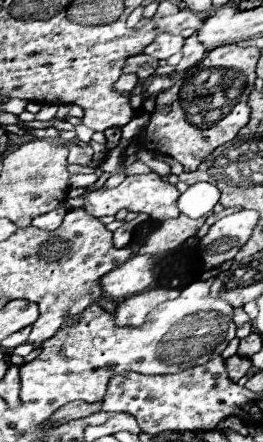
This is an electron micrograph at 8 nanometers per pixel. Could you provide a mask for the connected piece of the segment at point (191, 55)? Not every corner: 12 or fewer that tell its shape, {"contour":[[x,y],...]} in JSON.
{"contour":[[197,33],[185,39],[175,73],[197,65],[207,53]]}

